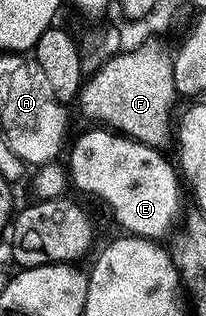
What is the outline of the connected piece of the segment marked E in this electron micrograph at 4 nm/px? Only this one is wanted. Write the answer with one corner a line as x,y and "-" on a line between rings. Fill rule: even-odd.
92,128
89,134
84,134
76,142
72,150
72,178
76,186
84,194
93,194
96,198
105,198
112,206
112,214
121,226
121,231
137,238
149,240
164,240
172,230
172,218
180,214
180,186
181,179
178,170
164,159
165,155
159,150
150,148
146,144
129,138
108,128

